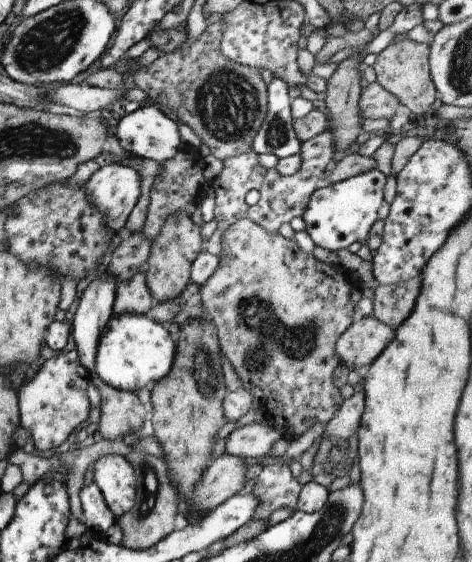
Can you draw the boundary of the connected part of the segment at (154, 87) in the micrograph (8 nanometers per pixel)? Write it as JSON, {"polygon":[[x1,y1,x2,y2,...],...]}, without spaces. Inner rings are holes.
{"polygon":[[220,19,205,26,204,31,196,39,186,37,174,50,165,52,149,65,137,67,129,76,130,85,145,92,152,103,162,103,175,111,178,121,187,125,199,137,199,143,205,144,210,154,219,161,228,160,249,150,266,114,266,84,259,71,227,59,218,49,221,36]]}

